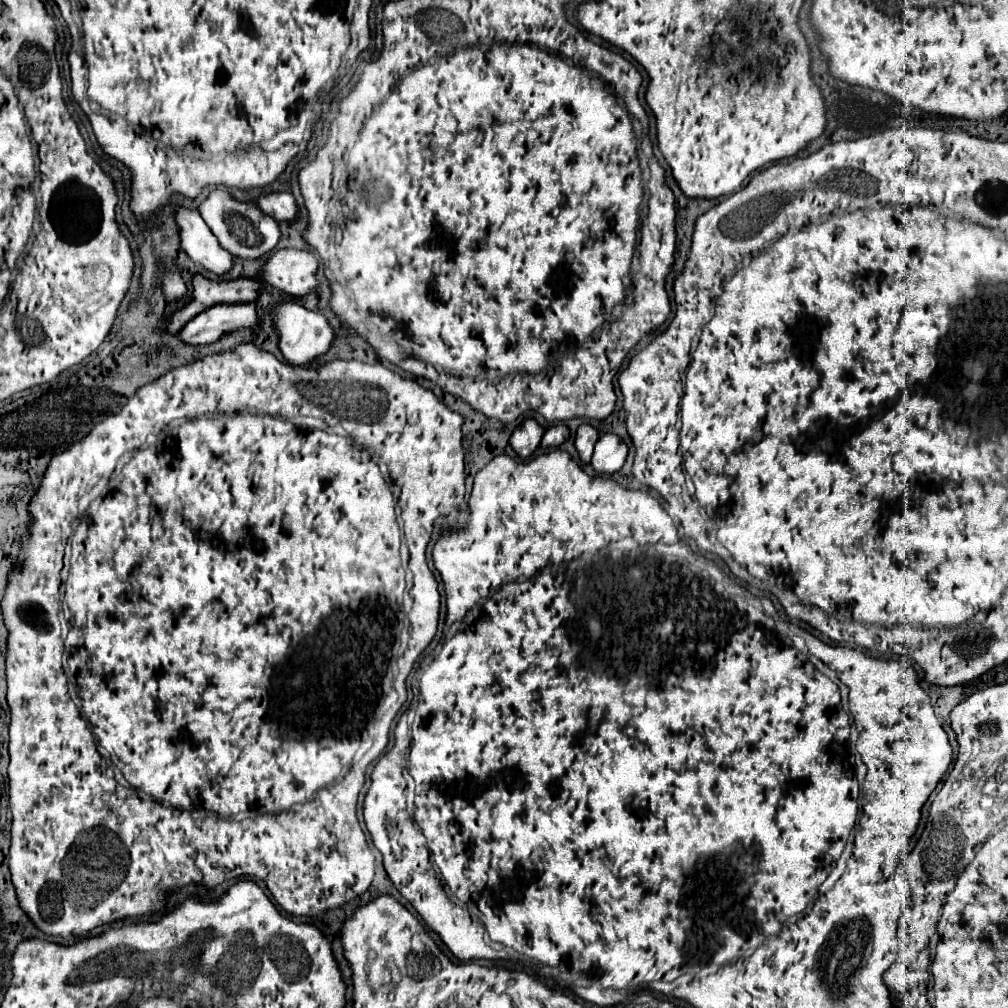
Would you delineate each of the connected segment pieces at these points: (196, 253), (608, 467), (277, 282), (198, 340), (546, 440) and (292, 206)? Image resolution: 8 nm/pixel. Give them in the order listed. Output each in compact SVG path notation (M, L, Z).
M178 208L176 224L180 228L180 246L190 260L216 274L226 274L232 268L232 254L220 248L198 210Z
M602 434L594 446L592 468L598 474L614 474L622 468L628 446L616 434Z
M278 250L262 266L262 280L286 294L304 296L318 284L316 268L318 260L308 250Z
M216 304L194 316L182 330L180 340L200 346L216 342L224 332L236 328L252 328L258 322L254 304Z
M564 424L550 426L542 438L542 448L558 448L562 446L570 436L570 430Z
M270 192L270 194L262 194L258 198L258 206L262 212L266 212L268 216L272 216L274 220L294 220L298 214L296 208L296 200L290 192Z

